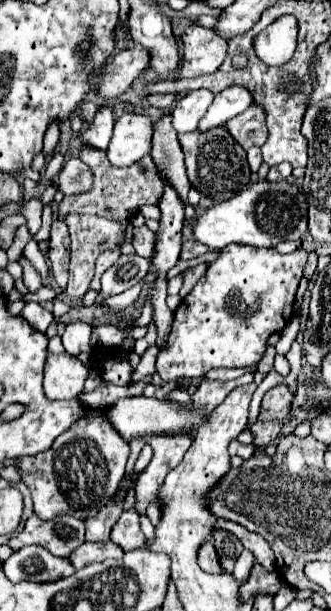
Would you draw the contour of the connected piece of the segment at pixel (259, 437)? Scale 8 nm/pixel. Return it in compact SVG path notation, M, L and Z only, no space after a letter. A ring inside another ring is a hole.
M285 384L271 388L263 396L257 422L251 426L251 432L255 434L255 446L267 446L279 436L281 426L285 424L291 410L291 398L293 396Z

